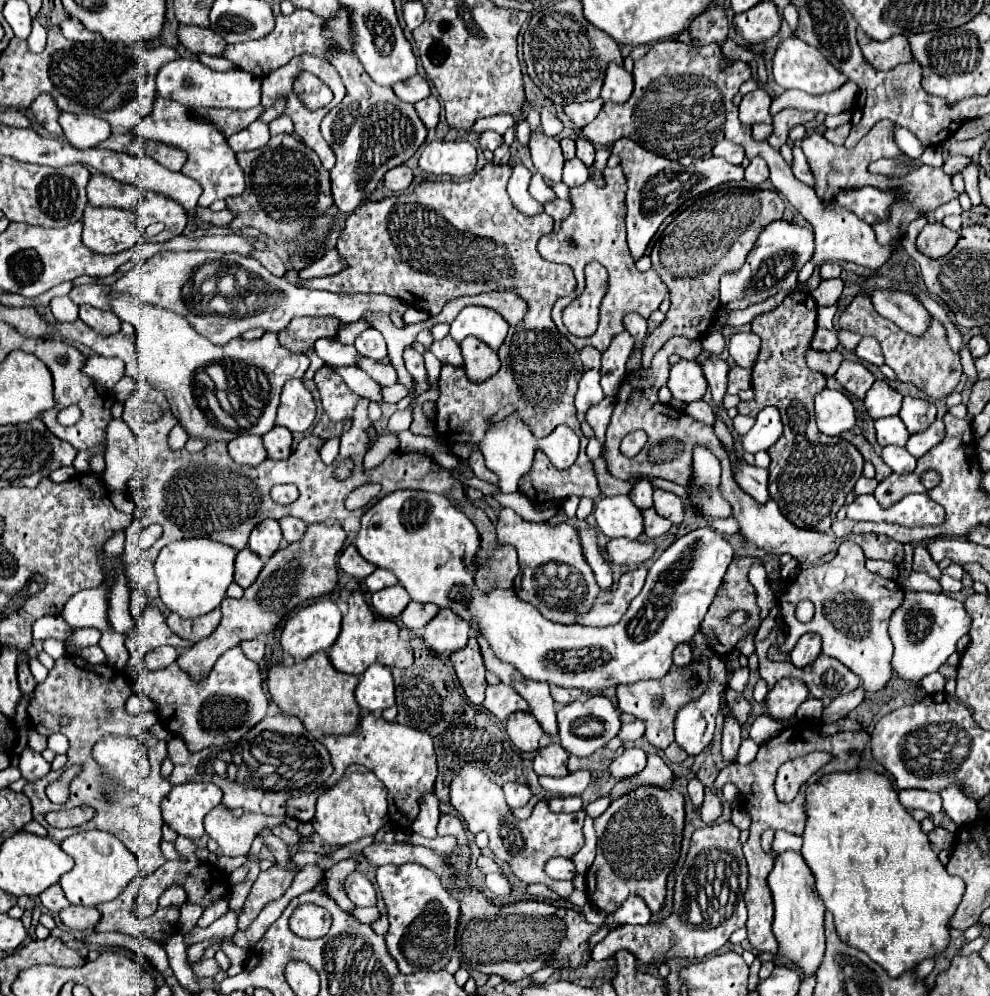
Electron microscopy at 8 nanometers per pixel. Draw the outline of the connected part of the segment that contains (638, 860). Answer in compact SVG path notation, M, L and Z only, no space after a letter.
M641 786L637 792L631 792L611 802L611 806L599 818L595 818L595 830L599 842L597 842L595 862L591 864L597 866L595 890L589 896L593 904L603 912L615 912L627 900L627 896L641 896L649 906L649 910L657 914L663 908L663 900L665 900L665 880L673 870L675 862L679 860L683 820L685 820L683 796L677 790Z

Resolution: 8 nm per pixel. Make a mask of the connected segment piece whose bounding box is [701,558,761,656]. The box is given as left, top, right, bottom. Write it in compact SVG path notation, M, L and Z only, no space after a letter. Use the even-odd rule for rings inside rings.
M739 558L739 560L731 562L731 566L727 568L727 574L723 576L723 582L721 582L723 588L719 590L719 594L711 602L711 606L709 606L707 614L705 614L705 620L701 622L701 630L711 638L711 646L713 646L713 650L719 656L725 656L725 654L733 652L733 648L737 646L739 638L745 636L753 626L757 626L761 622L759 620L757 600L755 600L755 590L753 590L753 586L747 580L747 572L749 572L749 558ZM735 610L745 610L747 612L747 622L743 626L731 626L731 624L727 624L729 614L735 612Z

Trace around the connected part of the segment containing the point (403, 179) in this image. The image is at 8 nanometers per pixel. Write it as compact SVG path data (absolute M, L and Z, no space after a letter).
M403 164L403 166L397 166L397 168L391 168L391 170L385 174L385 178L383 178L385 186L387 186L391 192L403 192L403 190L407 190L409 184L411 184L411 180L413 180L413 172L411 172L411 168L407 168L405 164Z

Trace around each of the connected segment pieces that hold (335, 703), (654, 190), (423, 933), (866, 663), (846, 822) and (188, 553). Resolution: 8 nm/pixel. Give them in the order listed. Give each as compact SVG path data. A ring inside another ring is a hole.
M327 652L295 662L293 666L271 666L267 672L267 688L273 702L291 716L297 716L309 732L317 734L351 734L359 724L359 704L355 702L355 686L359 678L333 670Z
M617 140L613 144L613 154L619 154L621 166L625 170L625 178L629 184L627 190L627 246L631 252L631 258L637 262L651 238L655 236L657 228L663 224L667 216L671 216L677 208L681 208L689 198L695 198L703 192L715 190L717 186L731 182L731 180L743 180L743 168L733 166L723 158L707 158L707 160L695 160L691 166L681 166L679 162L667 160L663 156L657 156L633 140Z
M389 864L377 868L377 886L389 914L389 930L385 934L387 952L397 962L399 970L403 974L443 970L455 950L459 904L443 888L439 876L421 864Z
M843 542L833 562L799 570L797 578L787 582L779 594L781 616L787 626L787 638L779 650L789 654L803 634L815 632L823 638L823 654L837 658L851 672L855 672L861 678L865 692L879 692L885 688L893 674L893 644L887 628L891 614L903 604L903 598L905 592L895 580L871 574L865 568L865 556L859 544ZM799 598L809 598L815 604L815 616L807 624L795 618L795 606Z
M853 770L853 772L833 772L833 774L825 774L819 782L807 786L805 790L805 812L807 812L807 824L805 824L805 832L803 832L803 848L801 848L801 856L805 858L807 866L811 868L817 884L817 892L823 898L823 904L829 912L833 912L835 918L835 930L839 934L839 938L865 952L873 962L877 962L891 978L901 976L907 970L913 970L921 960L925 958L935 958L937 954L941 954L947 944L949 944L949 914L953 914L957 910L957 904L963 898L965 892L965 882L961 878L949 876L945 866L939 862L937 854L931 850L931 842L927 838L927 834L921 830L921 824L901 806L897 792L891 784L891 780L885 774L877 774L873 770Z
M205 538L179 540L165 546L155 562L159 596L163 604L181 618L197 618L215 610L225 598L227 586L233 582L235 556L235 548Z

